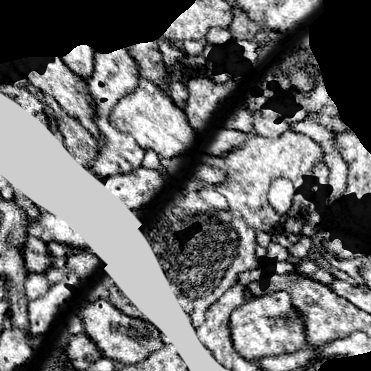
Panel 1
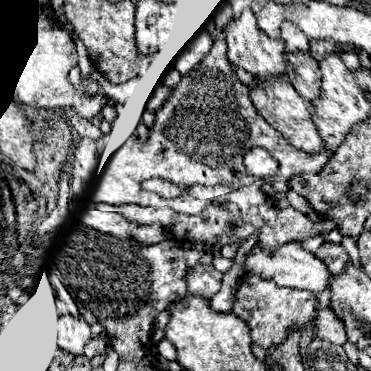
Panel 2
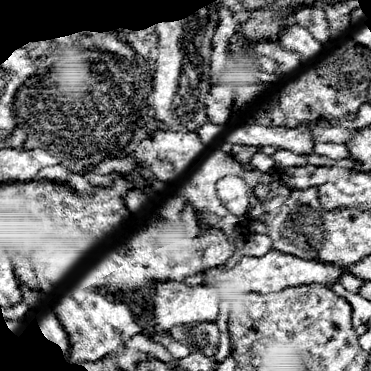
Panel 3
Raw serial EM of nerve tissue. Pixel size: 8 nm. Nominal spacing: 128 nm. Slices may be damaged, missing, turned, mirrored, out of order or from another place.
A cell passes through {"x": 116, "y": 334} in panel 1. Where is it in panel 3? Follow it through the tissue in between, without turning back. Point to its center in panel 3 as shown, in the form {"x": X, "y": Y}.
{"x": 275, "y": 270}

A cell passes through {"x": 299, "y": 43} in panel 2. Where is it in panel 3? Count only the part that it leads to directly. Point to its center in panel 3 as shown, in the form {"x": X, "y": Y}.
{"x": 196, "y": 361}

